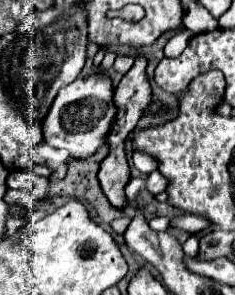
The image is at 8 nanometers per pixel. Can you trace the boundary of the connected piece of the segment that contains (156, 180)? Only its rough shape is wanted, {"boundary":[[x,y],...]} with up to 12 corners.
{"boundary":[[159,171],[147,177],[145,187],[149,191],[163,193],[167,189],[167,179]]}

